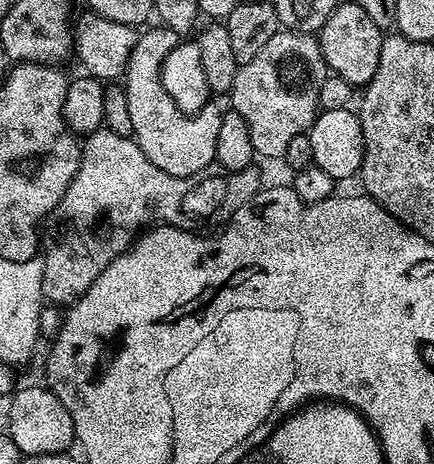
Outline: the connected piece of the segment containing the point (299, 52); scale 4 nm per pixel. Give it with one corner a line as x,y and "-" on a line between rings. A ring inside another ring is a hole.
287,30
276,32
256,57
237,67
230,108
246,118
257,157
283,157
290,141
307,133
316,121
322,82
329,75
319,39
307,32

